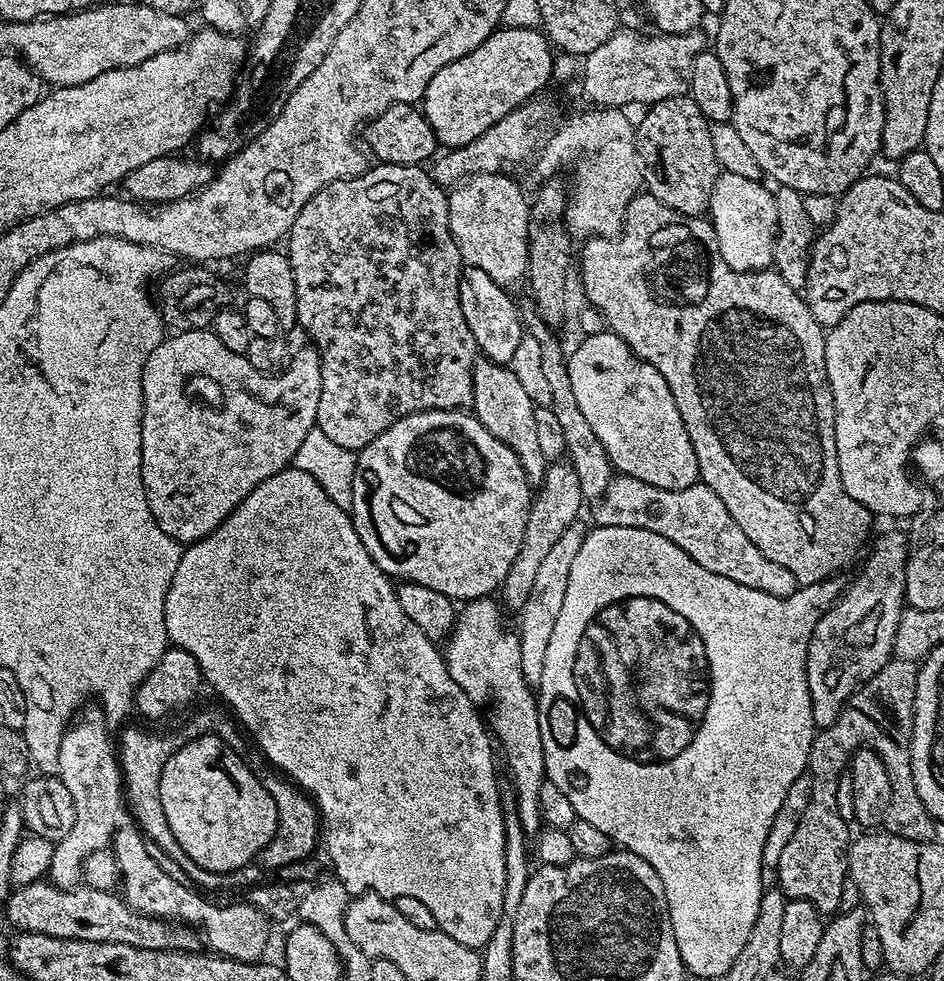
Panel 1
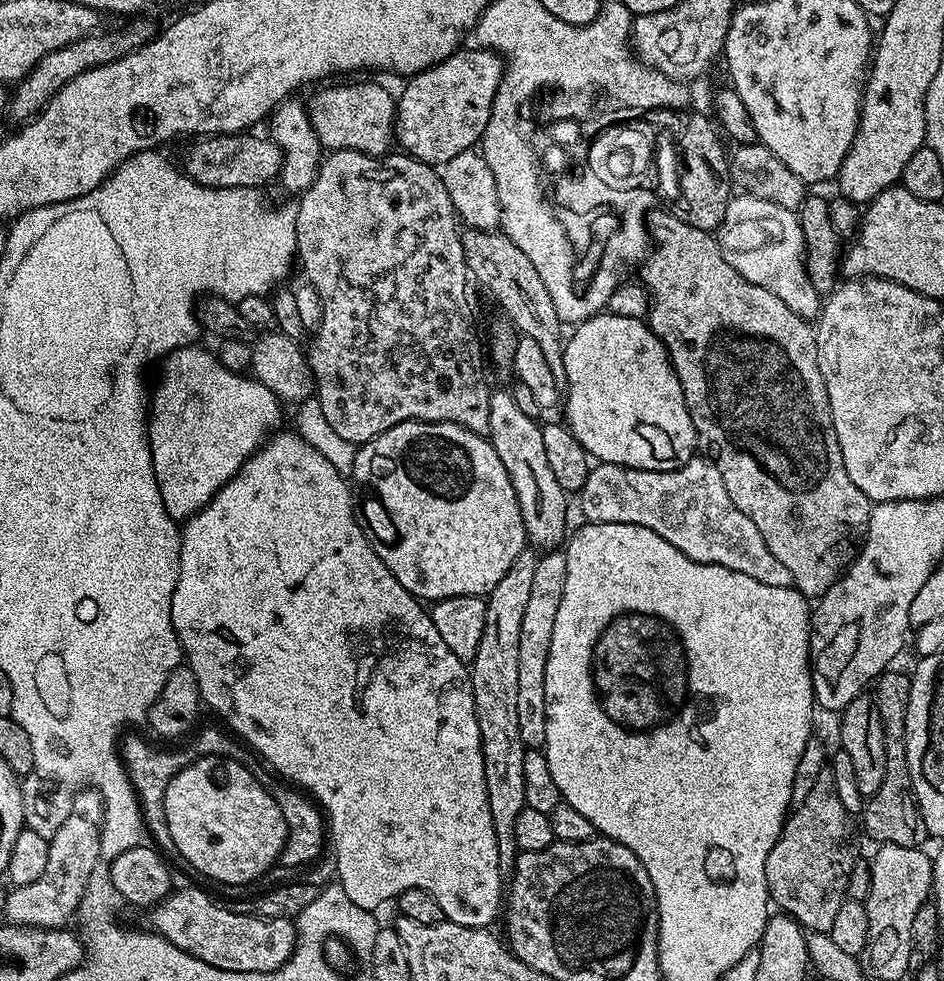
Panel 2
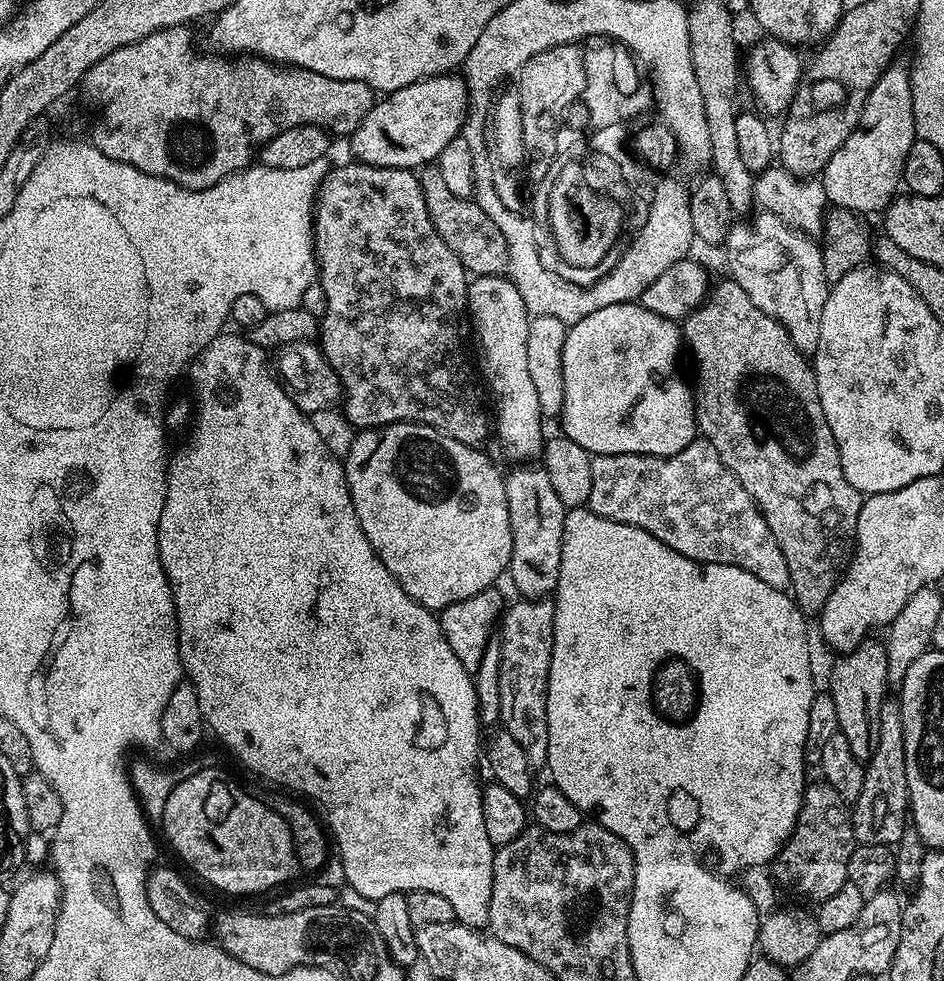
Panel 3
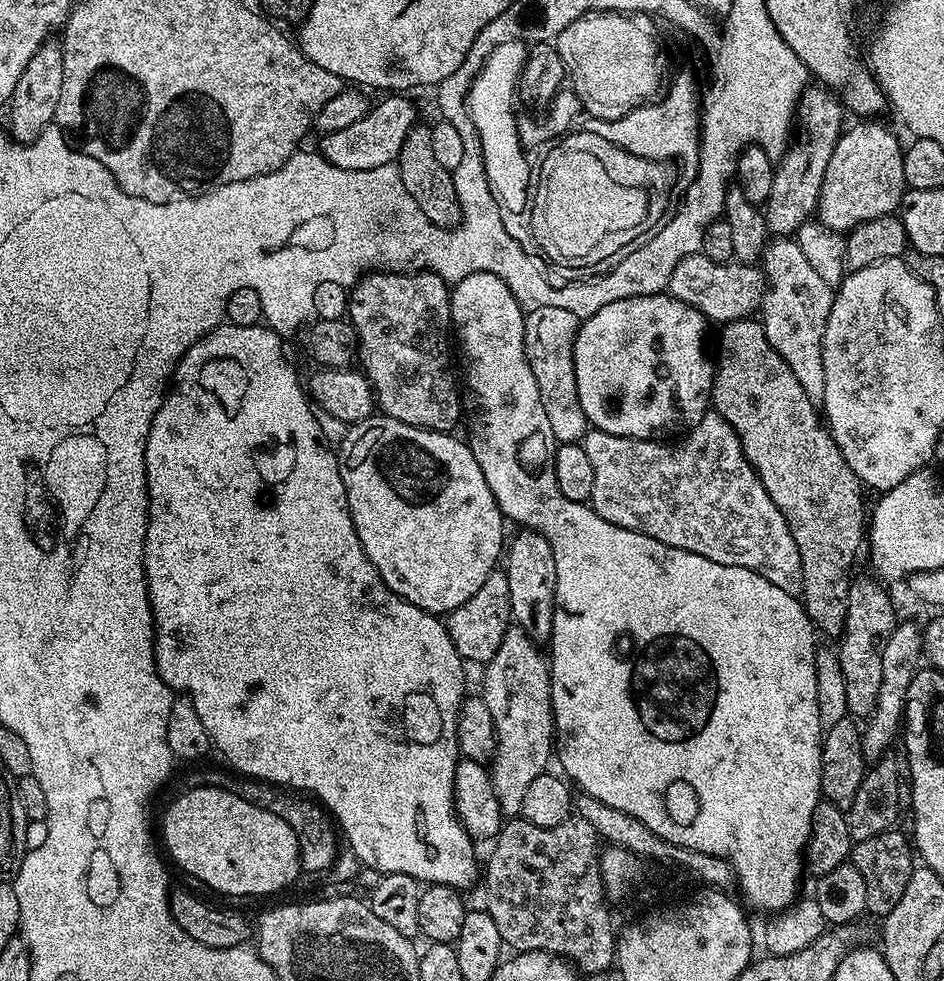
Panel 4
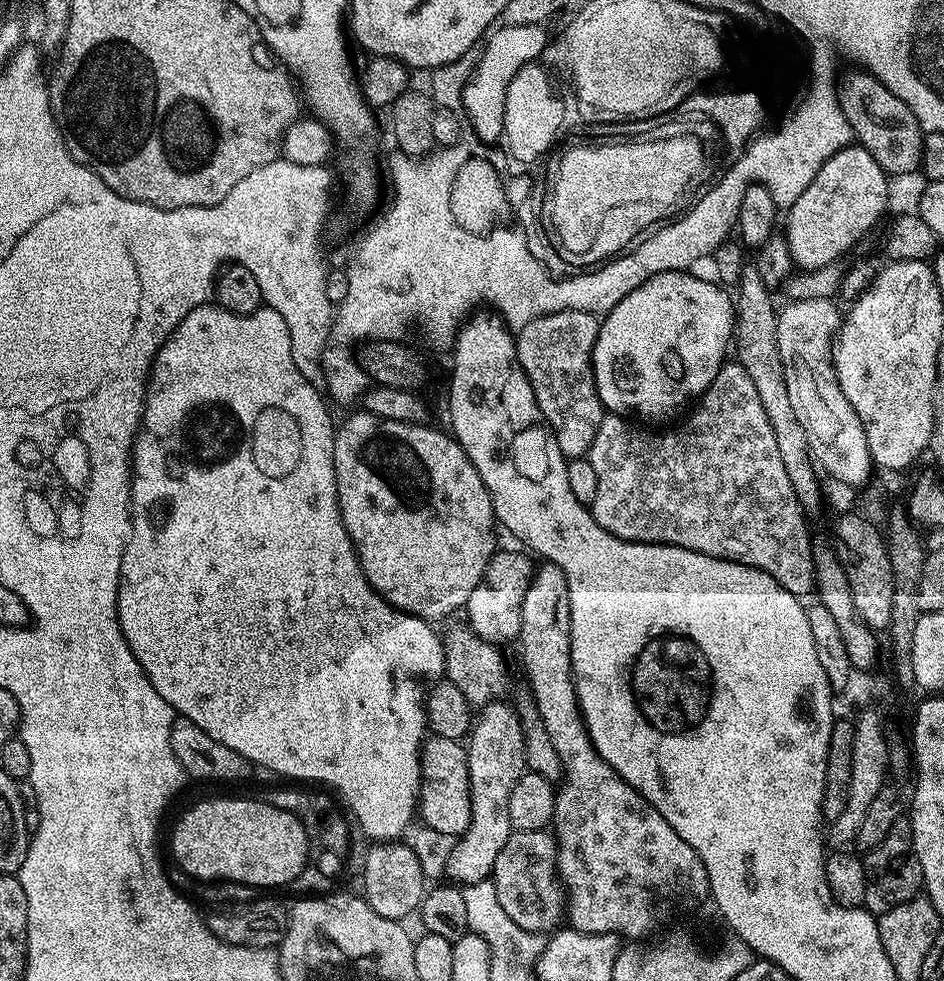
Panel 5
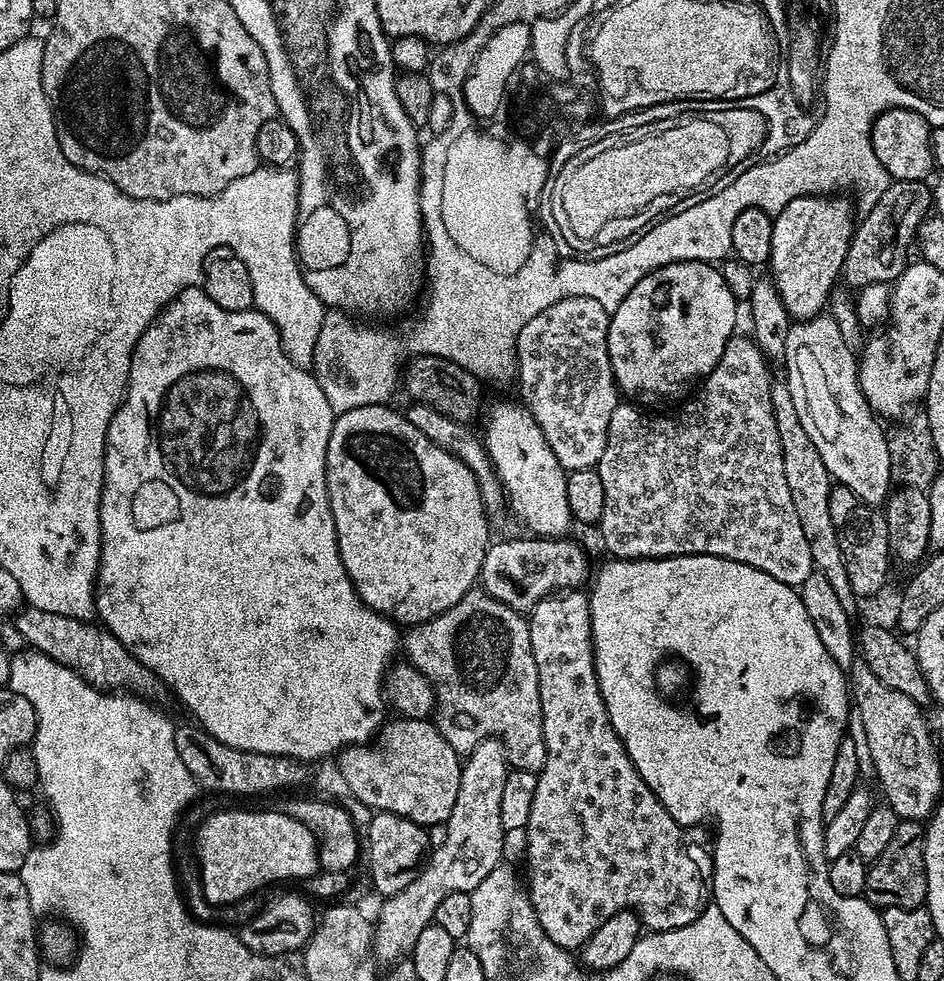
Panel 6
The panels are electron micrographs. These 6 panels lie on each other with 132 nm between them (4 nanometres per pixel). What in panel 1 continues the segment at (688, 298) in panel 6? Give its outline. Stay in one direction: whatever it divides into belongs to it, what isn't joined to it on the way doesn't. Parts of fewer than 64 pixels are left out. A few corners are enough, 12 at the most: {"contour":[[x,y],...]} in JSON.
{"contour":[[611,330],[567,357],[613,469],[697,483],[666,378]]}

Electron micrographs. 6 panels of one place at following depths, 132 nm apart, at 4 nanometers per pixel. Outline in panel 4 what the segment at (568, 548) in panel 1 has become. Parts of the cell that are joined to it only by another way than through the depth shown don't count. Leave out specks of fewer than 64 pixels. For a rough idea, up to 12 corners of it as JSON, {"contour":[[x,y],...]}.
{"contour":[[509,626],[483,669],[490,775],[520,816],[554,756],[549,661]]}

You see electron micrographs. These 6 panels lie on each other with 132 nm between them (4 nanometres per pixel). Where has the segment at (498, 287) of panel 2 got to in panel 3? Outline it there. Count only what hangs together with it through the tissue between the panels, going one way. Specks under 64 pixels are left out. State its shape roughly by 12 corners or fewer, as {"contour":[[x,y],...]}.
{"contour":[[419,169],[438,238],[464,271],[499,276],[508,243],[475,199]]}

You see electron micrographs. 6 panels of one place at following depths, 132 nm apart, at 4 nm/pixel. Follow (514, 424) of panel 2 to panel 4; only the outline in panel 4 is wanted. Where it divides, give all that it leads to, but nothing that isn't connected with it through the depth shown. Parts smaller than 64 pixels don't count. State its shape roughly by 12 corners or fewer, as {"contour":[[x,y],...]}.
{"contour":[[538,530],[506,548],[512,620],[552,635],[554,550]]}

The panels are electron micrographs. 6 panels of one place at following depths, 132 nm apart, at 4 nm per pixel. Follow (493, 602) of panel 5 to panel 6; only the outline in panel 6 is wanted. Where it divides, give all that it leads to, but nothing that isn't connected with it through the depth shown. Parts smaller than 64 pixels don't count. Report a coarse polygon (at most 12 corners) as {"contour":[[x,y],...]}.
{"contour":[[572,538],[489,543],[483,591],[527,613],[589,583]]}

